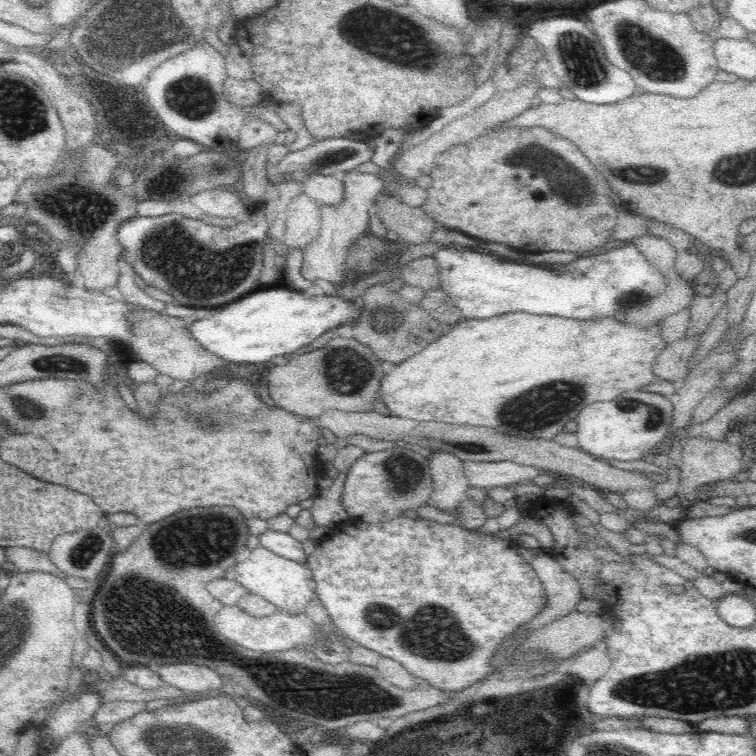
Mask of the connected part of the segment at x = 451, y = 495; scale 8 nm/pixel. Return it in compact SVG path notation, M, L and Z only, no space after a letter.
M434 450L429 458L429 467L433 492L428 505L441 511L452 511L471 486L463 471L463 461L455 454Z

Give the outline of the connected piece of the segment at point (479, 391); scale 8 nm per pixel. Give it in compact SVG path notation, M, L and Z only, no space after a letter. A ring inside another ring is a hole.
M516 312L486 320L466 320L408 360L389 366L390 374L380 380L379 400L388 407L388 415L401 418L485 426L512 436L553 439L586 406L614 400L622 393L656 381L652 366L668 346L660 333L658 324L652 328L634 328L614 322L614 318L580 322ZM570 382L580 386L580 392L576 388L570 390Z

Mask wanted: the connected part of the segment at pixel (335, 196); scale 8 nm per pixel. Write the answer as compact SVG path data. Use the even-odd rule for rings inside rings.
M310 174L301 184L302 192L321 205L336 206L344 198L344 185L340 175Z

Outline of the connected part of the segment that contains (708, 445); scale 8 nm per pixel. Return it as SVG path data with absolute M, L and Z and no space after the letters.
M729 430L723 440L712 440L707 437L689 437L683 442L680 464L680 488L677 495L680 506L689 507L697 500L697 488L714 482L731 480L742 470L744 454L740 448L743 442L739 431Z

